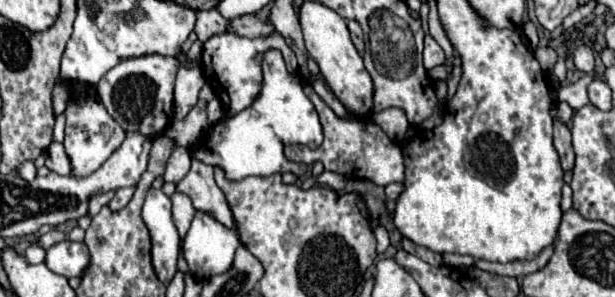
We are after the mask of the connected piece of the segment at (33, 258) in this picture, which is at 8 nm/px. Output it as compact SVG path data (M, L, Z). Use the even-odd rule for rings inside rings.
M29 246L25 252L25 260L27 264L39 264L45 260L45 250L39 246Z

